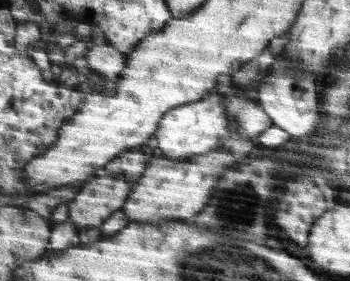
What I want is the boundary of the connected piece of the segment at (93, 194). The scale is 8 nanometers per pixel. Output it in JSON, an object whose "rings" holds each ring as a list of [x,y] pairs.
{"rings":[[[100,177],[88,183],[78,199],[69,204],[72,205],[69,219],[75,221],[81,231],[104,225],[116,211],[123,210],[135,188],[128,177]]]}

